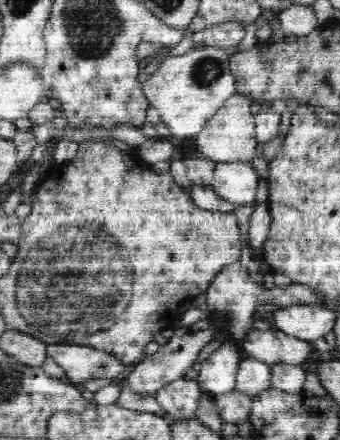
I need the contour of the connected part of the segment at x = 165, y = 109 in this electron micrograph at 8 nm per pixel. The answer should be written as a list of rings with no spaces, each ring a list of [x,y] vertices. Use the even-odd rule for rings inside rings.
[[[201,46],[192,48],[184,55],[173,56],[168,53],[163,54],[164,60],[159,65],[157,70],[143,79],[141,89],[144,92],[145,98],[158,110],[161,121],[163,121],[171,135],[177,138],[188,138],[197,136],[202,131],[205,123],[220,109],[226,100],[237,93],[236,80],[229,68],[230,55],[226,51],[209,47]]]

